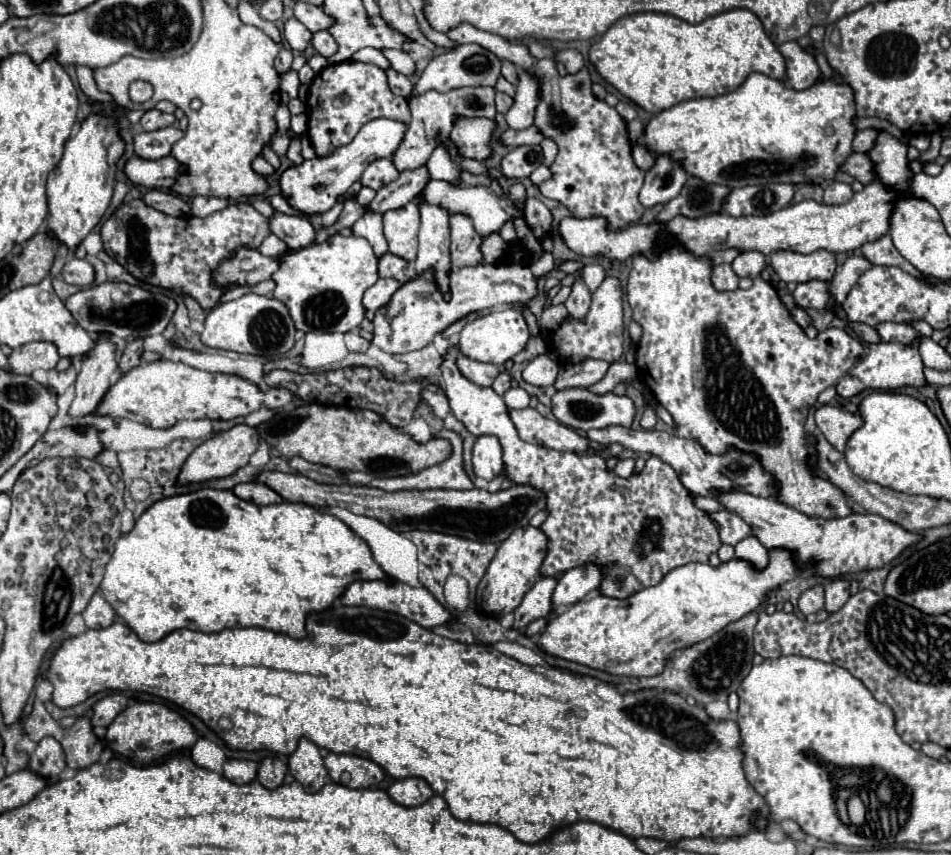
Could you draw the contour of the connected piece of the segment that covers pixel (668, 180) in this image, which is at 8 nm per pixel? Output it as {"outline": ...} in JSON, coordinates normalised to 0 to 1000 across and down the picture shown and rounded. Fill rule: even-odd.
{"outline":[[[693,181],[689,193],[678,202],[678,214],[672,226],[672,237],[676,242],[687,242],[701,237],[714,228],[722,212],[722,202],[714,191],[701,181]]]}

